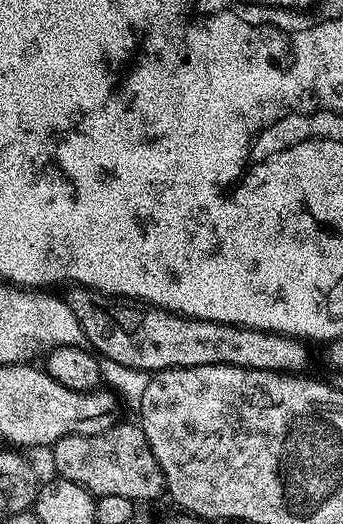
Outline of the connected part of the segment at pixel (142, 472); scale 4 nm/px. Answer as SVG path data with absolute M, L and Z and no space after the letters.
M118 422L98 434L67 436L51 445L50 452L56 467L55 475L61 480L78 482L78 486L95 497L119 494L122 498L143 502L165 495L164 475L158 466L158 458L154 458L154 450L150 442L146 442L146 434L139 423Z

